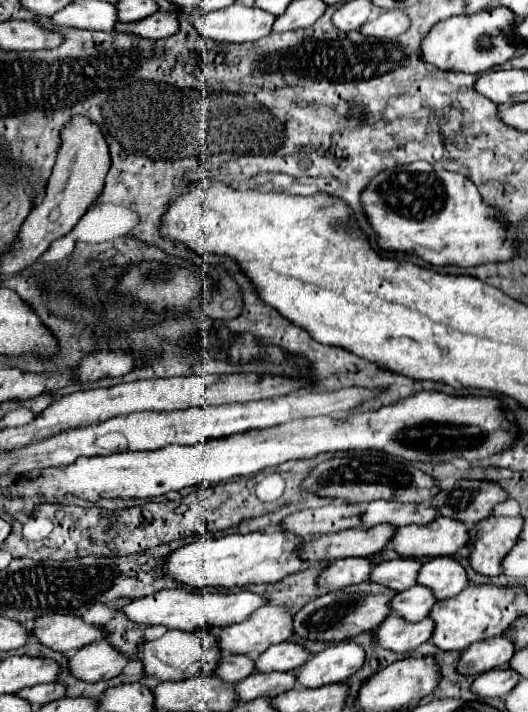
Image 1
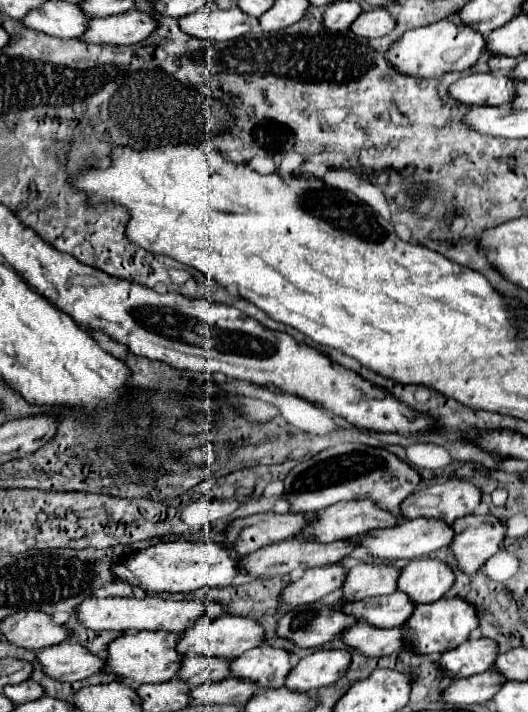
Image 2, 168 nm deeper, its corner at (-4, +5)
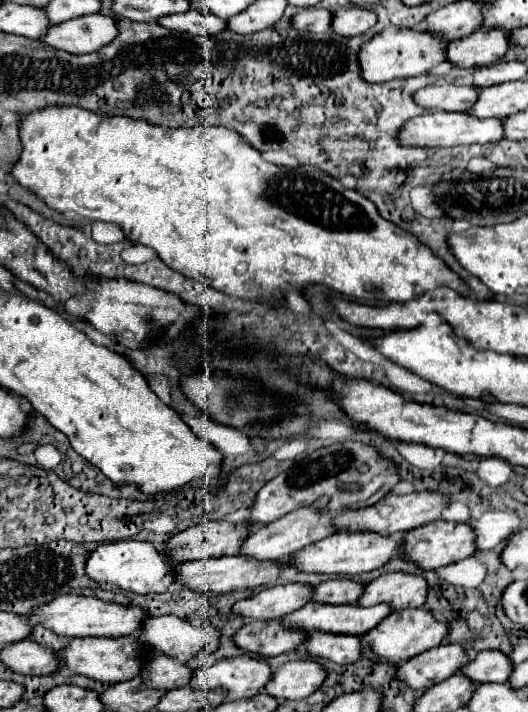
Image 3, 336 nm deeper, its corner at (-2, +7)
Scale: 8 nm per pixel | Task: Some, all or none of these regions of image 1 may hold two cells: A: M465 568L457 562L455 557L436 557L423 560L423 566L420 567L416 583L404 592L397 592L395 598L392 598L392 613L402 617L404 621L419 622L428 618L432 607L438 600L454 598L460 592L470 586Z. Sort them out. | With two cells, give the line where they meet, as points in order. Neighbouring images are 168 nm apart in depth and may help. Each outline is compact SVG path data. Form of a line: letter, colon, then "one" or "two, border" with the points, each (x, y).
A: two, border (416, 583), (418, 582), (429, 588), (437, 600)

